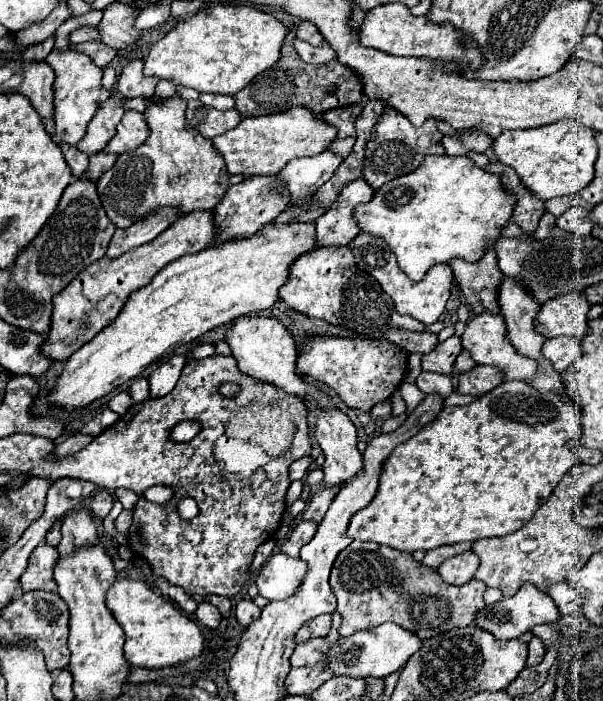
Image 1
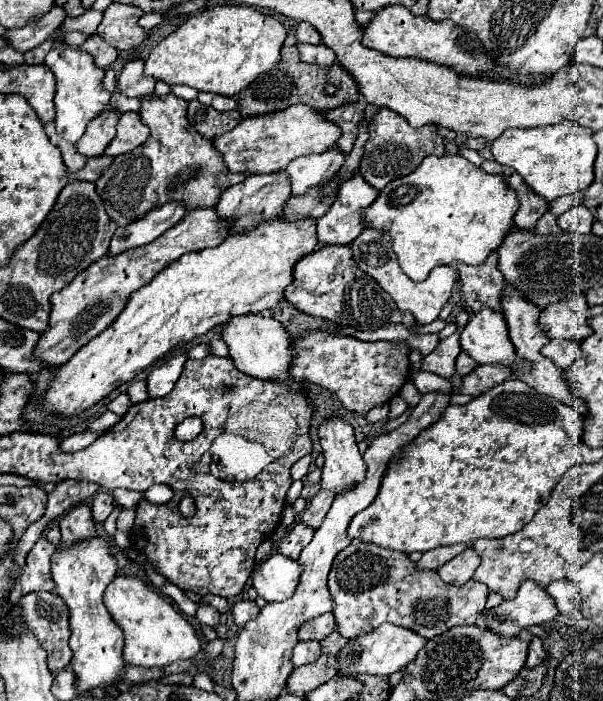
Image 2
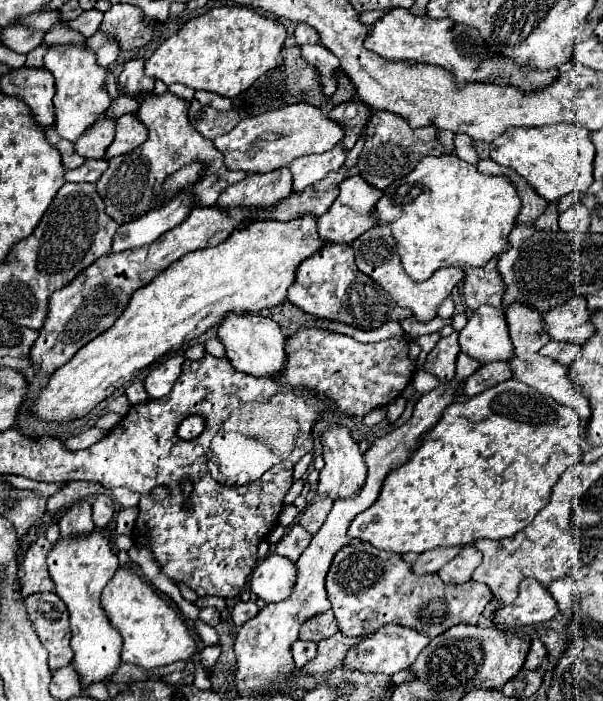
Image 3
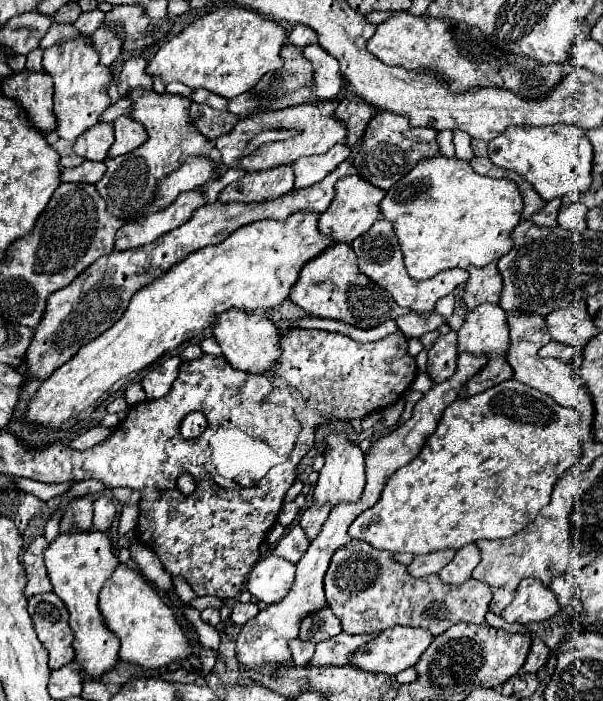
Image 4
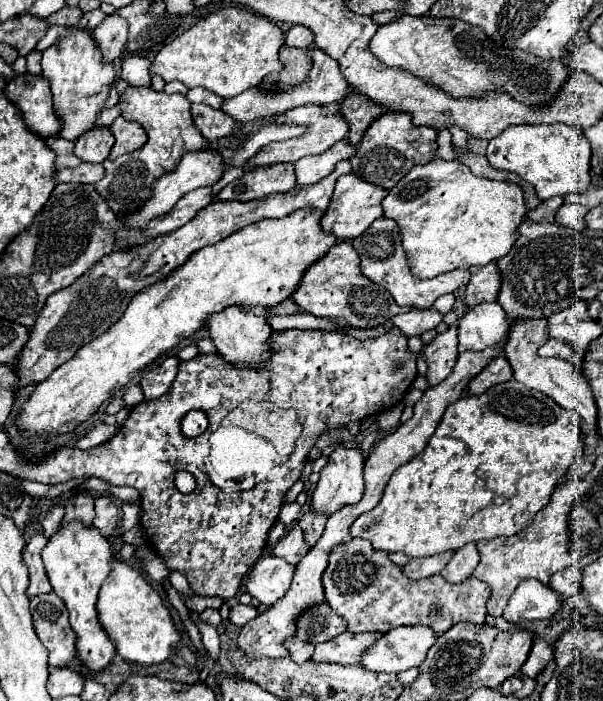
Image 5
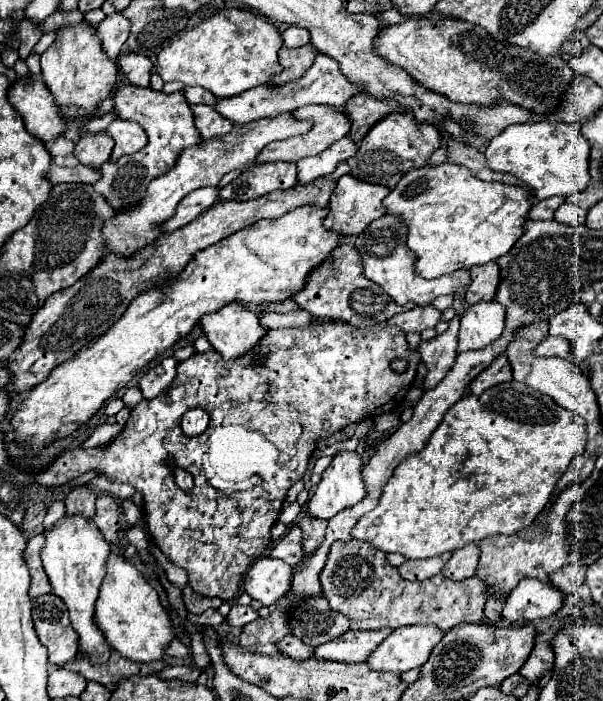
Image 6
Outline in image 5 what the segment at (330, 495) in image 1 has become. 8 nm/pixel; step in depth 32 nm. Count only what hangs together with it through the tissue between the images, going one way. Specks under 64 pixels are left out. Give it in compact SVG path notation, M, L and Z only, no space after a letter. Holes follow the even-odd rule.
M306 512L306 514L300 518L298 526L300 526L302 532L304 532L306 546L312 548L312 546L320 540L320 536L322 536L322 532L324 532L326 516L320 516L320 514L314 514L314 512Z

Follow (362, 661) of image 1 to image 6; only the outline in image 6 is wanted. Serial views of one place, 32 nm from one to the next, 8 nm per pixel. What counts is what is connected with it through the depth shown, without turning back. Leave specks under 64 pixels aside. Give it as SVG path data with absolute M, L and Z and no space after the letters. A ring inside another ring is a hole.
M436 624L402 626L394 630L380 648L376 648L366 664L386 672L408 672L420 668L430 658L430 652L442 636L444 632ZM284 636L282 640L276 642L276 648L296 660L302 660L304 656L310 656L312 654L312 648L308 648L302 640L296 640L296 636Z

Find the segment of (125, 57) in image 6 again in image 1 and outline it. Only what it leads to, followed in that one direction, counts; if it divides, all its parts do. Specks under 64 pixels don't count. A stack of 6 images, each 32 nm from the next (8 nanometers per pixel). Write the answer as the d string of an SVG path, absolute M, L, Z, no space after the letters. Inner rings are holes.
M132 60L124 66L120 80L118 80L118 92L126 98L152 98L156 78L148 78L142 74L142 60Z

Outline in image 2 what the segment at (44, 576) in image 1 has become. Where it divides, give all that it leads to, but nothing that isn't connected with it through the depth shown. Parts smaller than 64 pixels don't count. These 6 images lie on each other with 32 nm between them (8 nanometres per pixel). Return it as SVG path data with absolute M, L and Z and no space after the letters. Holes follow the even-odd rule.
M42 536L34 548L26 556L26 564L22 566L20 584L22 584L22 594L30 592L52 592L56 588L54 580L50 578L50 556L54 552L54 546Z

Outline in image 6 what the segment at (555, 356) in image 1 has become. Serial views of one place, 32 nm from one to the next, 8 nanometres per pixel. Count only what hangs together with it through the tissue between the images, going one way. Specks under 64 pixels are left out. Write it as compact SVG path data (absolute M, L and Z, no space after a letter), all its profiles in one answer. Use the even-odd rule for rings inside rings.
M546 336L536 348L534 354L540 358L548 358L548 356L558 356L558 358L570 358L570 346L568 340L560 338L560 336Z

